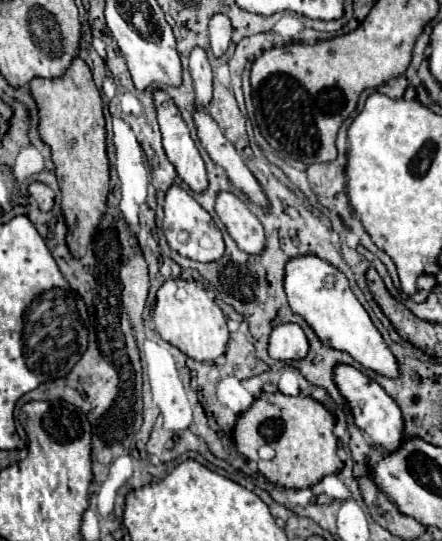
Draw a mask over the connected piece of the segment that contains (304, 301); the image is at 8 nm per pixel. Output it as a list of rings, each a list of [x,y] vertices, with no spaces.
[[[318,256],[294,258],[286,264],[284,290],[288,296],[290,308],[310,324],[310,328],[318,334],[322,344],[334,350],[348,352],[364,368],[374,370],[386,378],[400,376],[396,356],[386,346],[382,334],[370,320],[368,312],[352,294],[348,278],[338,268],[334,268],[332,264],[326,264],[326,260]]]

